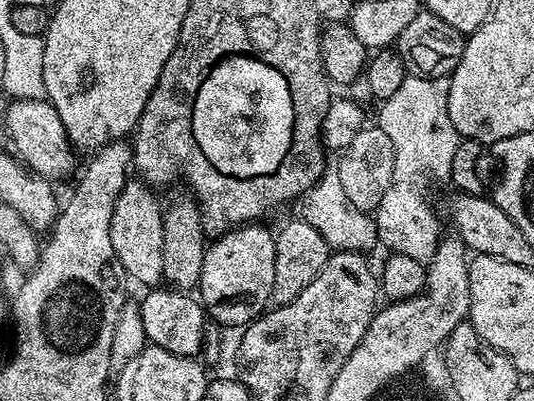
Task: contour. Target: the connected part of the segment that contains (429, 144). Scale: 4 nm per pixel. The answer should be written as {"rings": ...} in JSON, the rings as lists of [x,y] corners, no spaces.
{"rings":[[[408,75],[401,88],[389,95],[389,99],[378,106],[379,119],[377,125],[382,128],[393,147],[393,177],[397,175],[413,175],[416,180],[432,181],[449,178],[449,166],[453,163],[453,155],[457,152],[457,143],[461,140],[459,132],[453,127],[453,119],[449,119],[449,87],[447,77],[412,77]]]}

